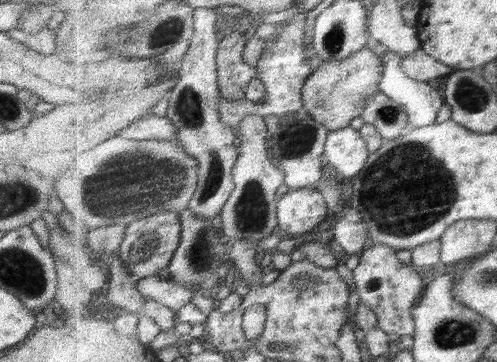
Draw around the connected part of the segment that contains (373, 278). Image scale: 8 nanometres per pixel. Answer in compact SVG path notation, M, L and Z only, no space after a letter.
M377 244L366 250L354 270L355 285L361 302L378 314L384 330L400 336L414 336L417 325L413 310L418 307L426 291L425 278L414 265L405 264L397 252L395 247L386 244Z

